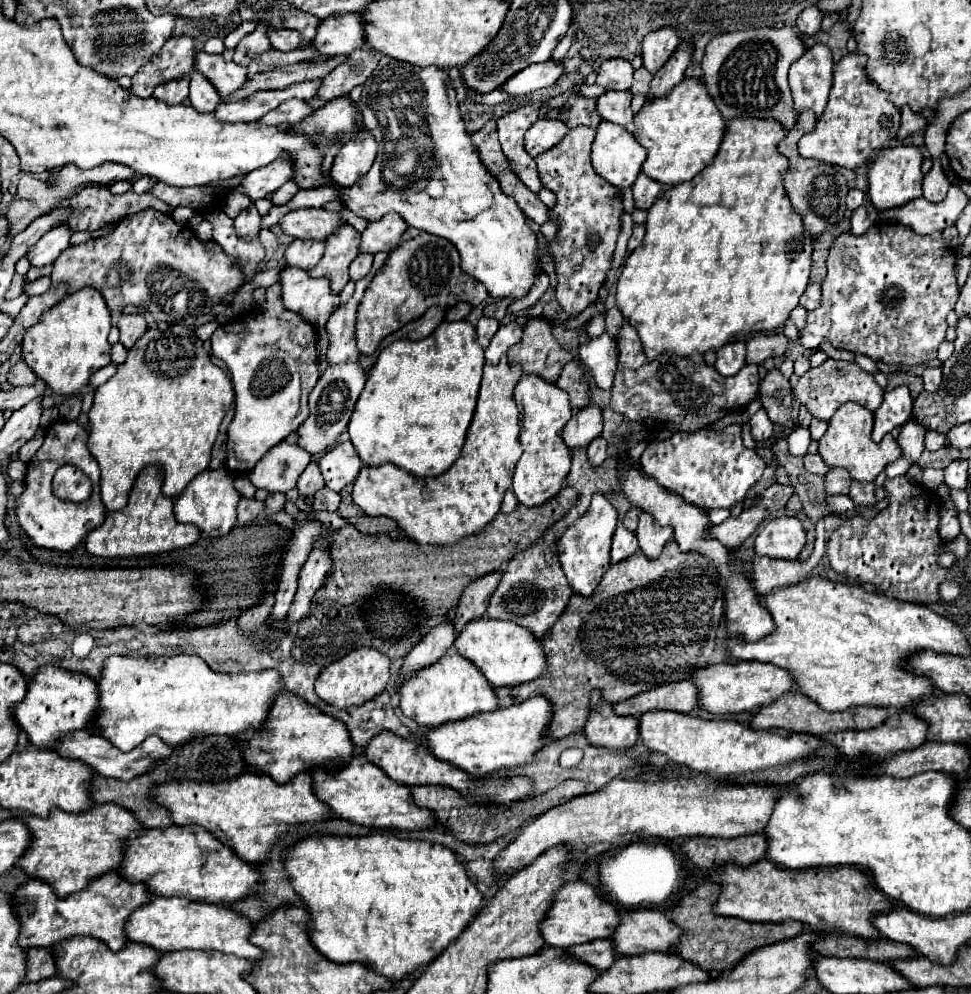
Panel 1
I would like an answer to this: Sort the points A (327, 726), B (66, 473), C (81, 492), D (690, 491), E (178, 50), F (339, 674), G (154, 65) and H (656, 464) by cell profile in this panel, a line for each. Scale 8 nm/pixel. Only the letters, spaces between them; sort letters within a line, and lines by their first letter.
A
B C
D H
E G
F

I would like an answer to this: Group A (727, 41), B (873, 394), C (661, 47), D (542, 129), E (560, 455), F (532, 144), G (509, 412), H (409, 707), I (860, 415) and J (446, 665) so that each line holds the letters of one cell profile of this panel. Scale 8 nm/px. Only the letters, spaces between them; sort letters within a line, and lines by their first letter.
A
B
C
D F
E
G
H J
I

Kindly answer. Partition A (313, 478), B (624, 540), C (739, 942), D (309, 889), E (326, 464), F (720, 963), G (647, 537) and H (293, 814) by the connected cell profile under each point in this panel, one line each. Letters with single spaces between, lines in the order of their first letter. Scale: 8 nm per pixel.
A
B
C F
D
E
G
H

